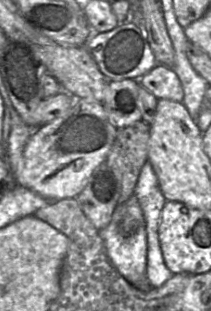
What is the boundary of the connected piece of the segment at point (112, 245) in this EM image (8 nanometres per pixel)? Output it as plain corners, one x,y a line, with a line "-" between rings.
132,195
126,202
118,204
110,223
100,230
107,254
113,266
130,284
142,291
152,289
147,277
147,233
143,212
138,199

